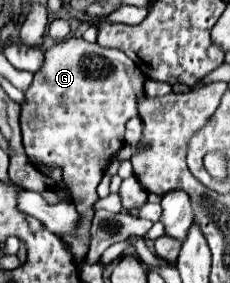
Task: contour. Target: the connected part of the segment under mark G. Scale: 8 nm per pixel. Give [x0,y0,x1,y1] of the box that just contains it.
[20,36,144,260]

